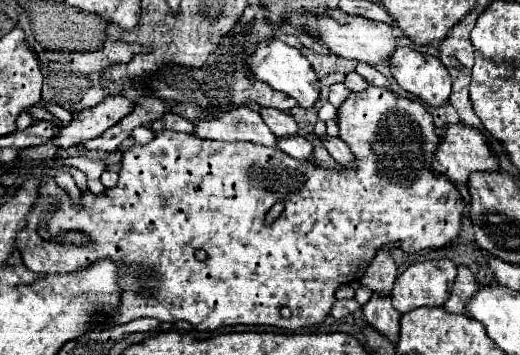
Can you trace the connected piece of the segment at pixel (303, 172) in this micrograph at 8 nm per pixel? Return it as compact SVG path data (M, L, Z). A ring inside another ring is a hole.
M368 87L366 91L360 93L350 93L348 99L342 103L342 107L338 107L338 127L340 133L338 137L350 147L350 151L354 153L354 167L342 167L338 169L324 169L312 161L298 161L286 153L282 153L280 149L272 149L272 147L260 147L254 143L226 143L226 141L202 141L196 135L186 135L186 133L174 133L174 131L160 131L150 143L146 145L134 145L130 147L124 157L122 157L122 171L120 171L120 179L118 185L112 189L104 189L102 195L94 195L90 191L82 193L80 203L74 203L66 191L62 191L54 177L44 177L44 181L40 183L40 195L32 207L32 211L26 217L26 225L20 231L20 235L16 235L16 245L22 253L24 265L34 271L34 273L70 273L76 269L84 269L88 267L94 259L102 259L102 257L114 257L114 259L122 259L124 263L138 263L140 267L144 267L146 271L154 271L154 279L150 279L150 293L146 295L138 295L138 291L134 289L136 285L136 275L132 273L122 273L120 275L120 285L124 289L122 293L122 305L120 309L114 313L112 321L108 321L108 327L118 325L118 323L128 323L132 319L138 317L154 317L158 321L188 321L192 323L198 331L216 331L218 327L224 325L274 325L274 327L282 327L282 329L298 329L298 327L310 327L316 323L322 323L326 319L326 315L330 313L330 307L334 305L334 293L342 283L352 283L358 279L358 269L360 269L360 277L364 275L366 267L370 265L370 261L374 259L378 247L386 245L386 241L400 241L400 249L404 253L418 253L422 249L440 249L444 245L448 245L450 241L454 241L458 237L458 195L460 191L456 189L454 183L450 183L448 177L436 175L432 171L432 155L436 151L438 145L438 135L436 135L436 127L432 123L430 113L424 109L422 103L418 101L410 101L406 97L398 97L388 89L382 87ZM50 193L64 193L64 207L54 211L48 223L48 233L50 239L42 239L38 235L38 221L42 217L42 209L50 197ZM282 201L284 203L284 211L282 217L278 221L274 221L270 227L264 225L264 217L270 211L270 207ZM64 233L82 233L88 235L88 243L86 245L70 245L70 243L60 243L60 235ZM282 307L290 307L292 317L284 319L280 315Z

